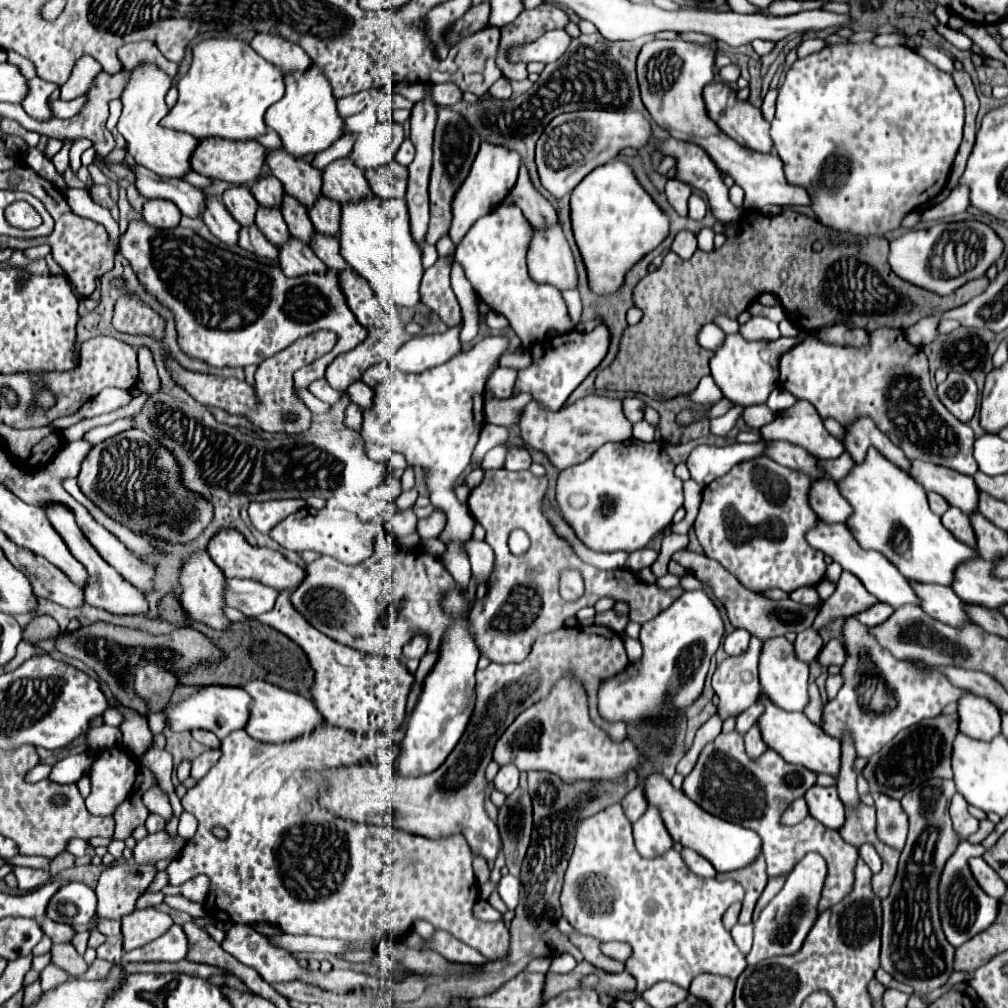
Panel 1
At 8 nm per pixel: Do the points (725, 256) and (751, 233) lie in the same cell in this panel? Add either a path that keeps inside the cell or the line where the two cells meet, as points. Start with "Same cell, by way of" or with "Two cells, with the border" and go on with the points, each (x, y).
Same cell, by way of (737, 242)

